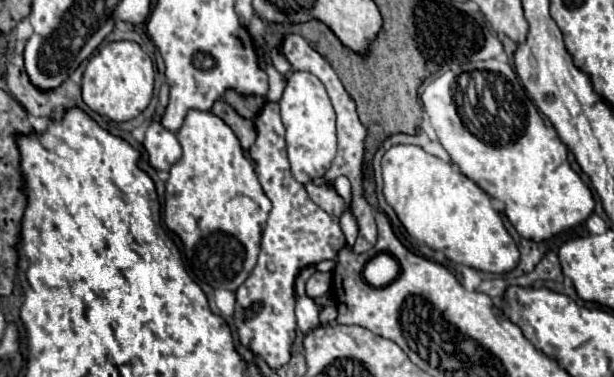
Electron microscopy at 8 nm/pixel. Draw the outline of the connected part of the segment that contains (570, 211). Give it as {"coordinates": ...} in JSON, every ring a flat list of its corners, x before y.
{"coordinates":[[468,62,460,74,446,70,424,86,420,98,452,162,484,192,504,202,504,214,522,238,546,240,592,214,592,192,570,168,566,144,544,124,508,62]]}

